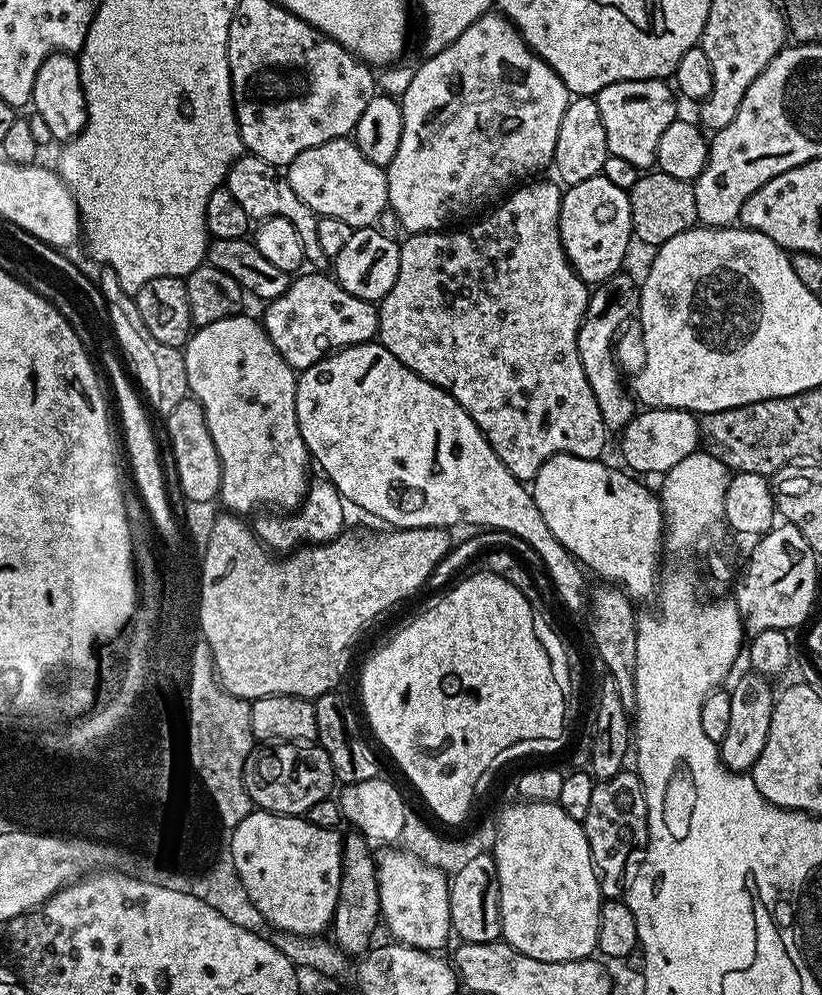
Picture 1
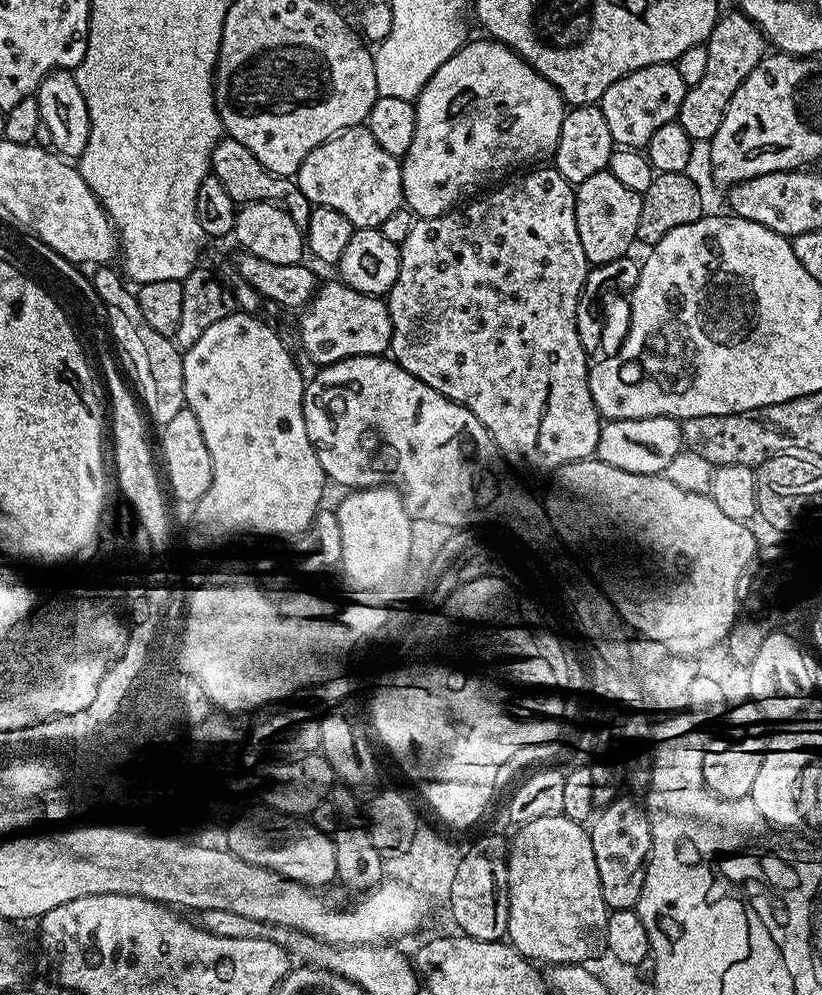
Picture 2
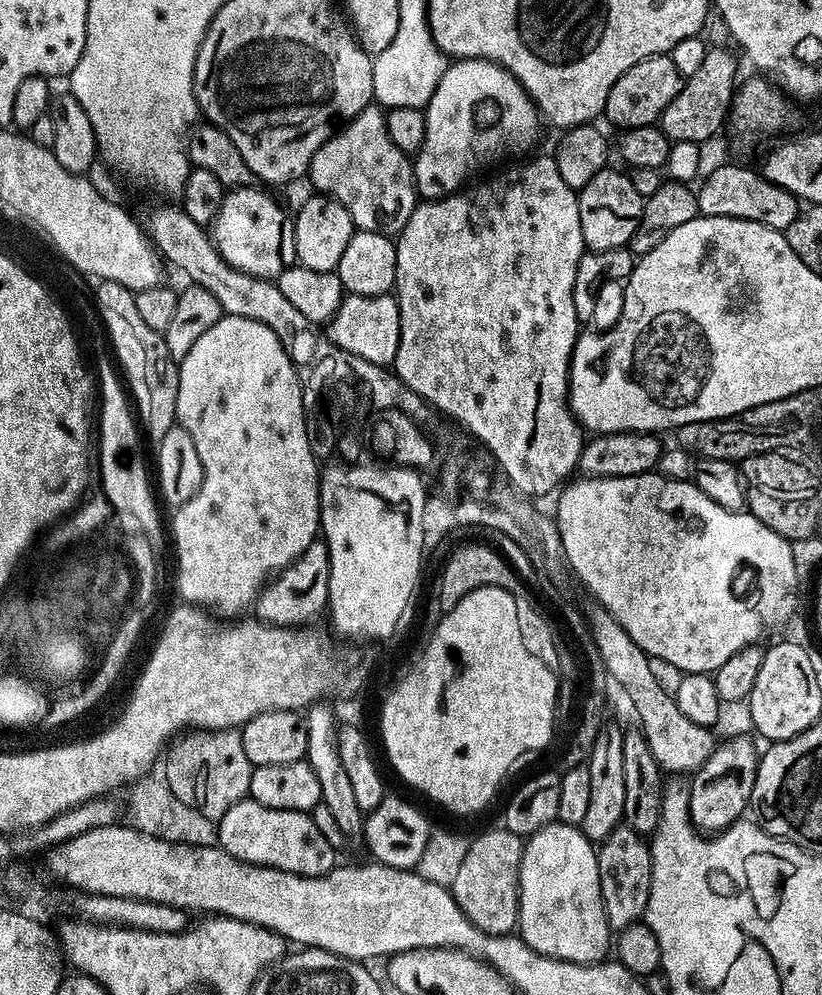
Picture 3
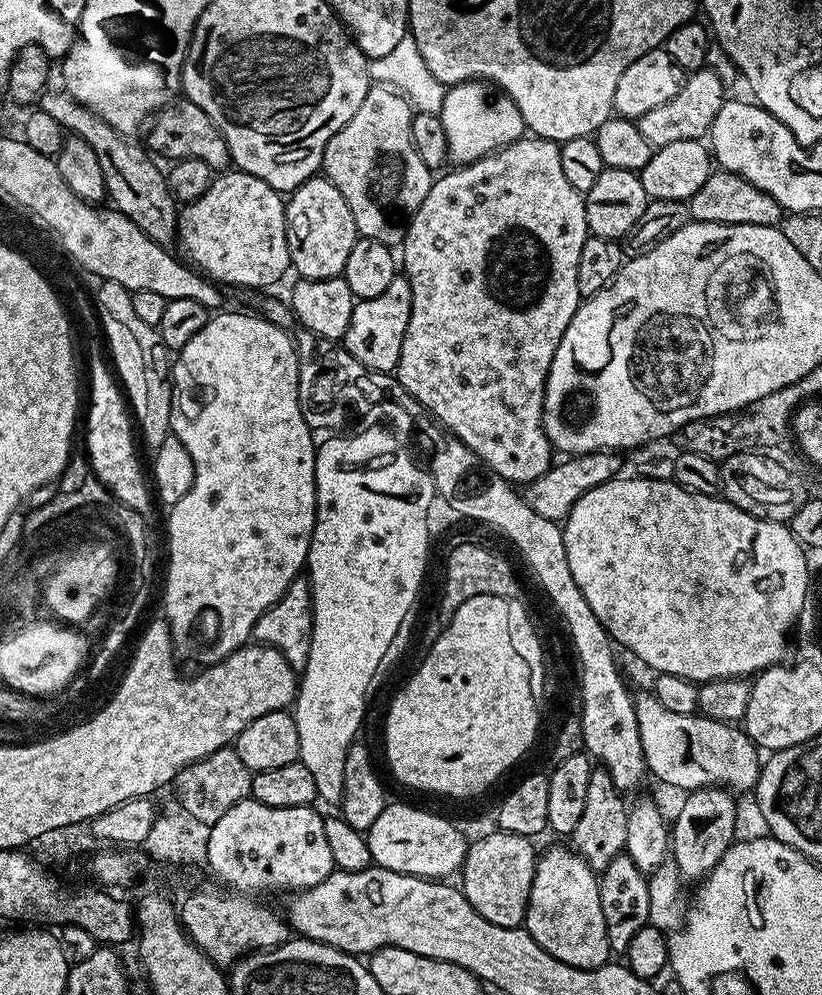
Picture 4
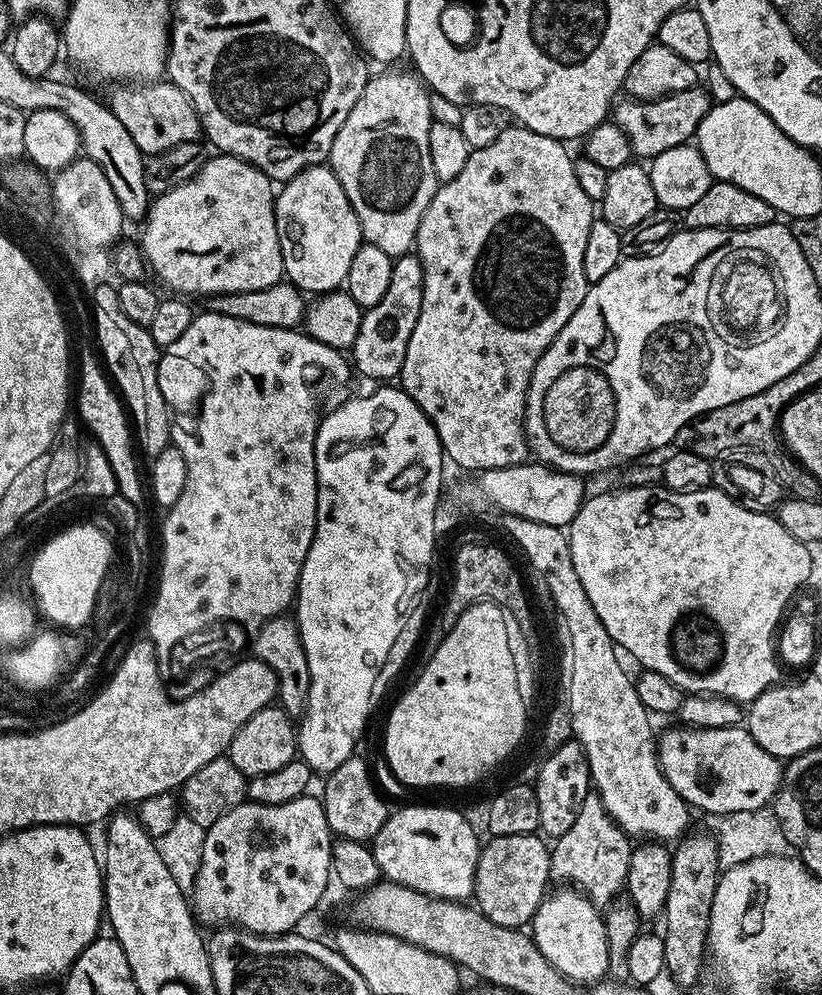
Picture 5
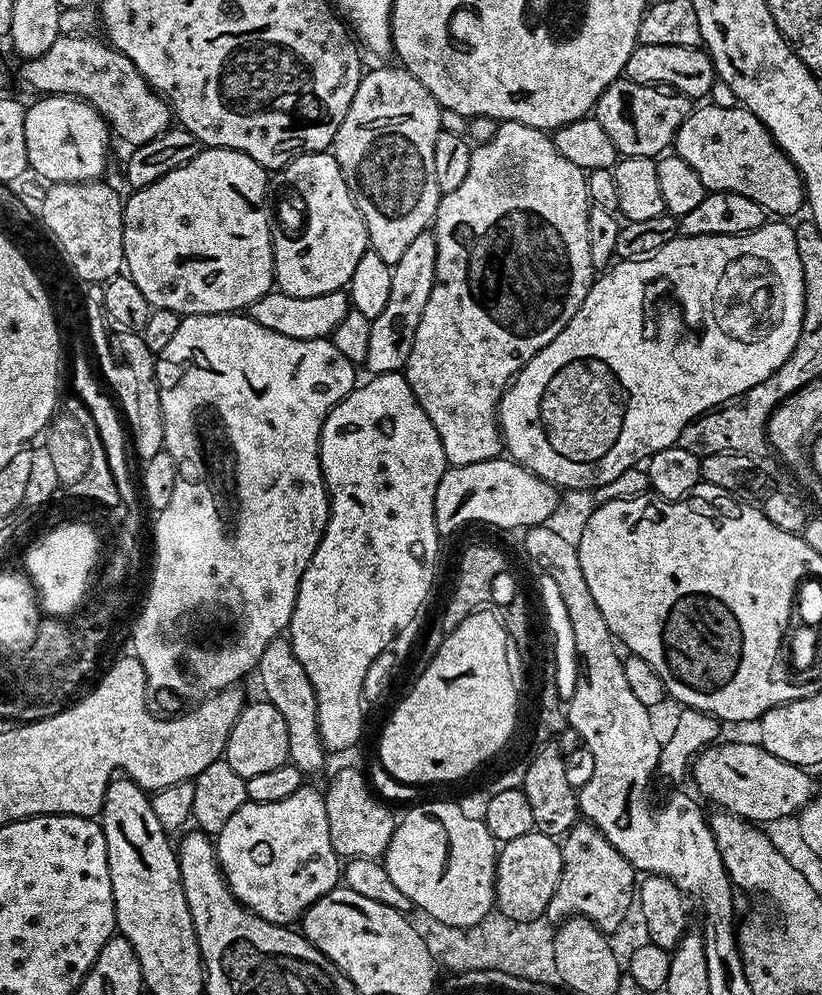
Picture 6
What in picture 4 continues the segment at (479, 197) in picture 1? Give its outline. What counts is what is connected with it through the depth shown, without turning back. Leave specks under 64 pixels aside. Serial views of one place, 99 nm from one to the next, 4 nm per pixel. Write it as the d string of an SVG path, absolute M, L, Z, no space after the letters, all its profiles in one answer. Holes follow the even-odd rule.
M467 80L453 84L445 91L439 115L446 130L448 159L453 165L463 166L489 156L525 135L524 119L518 106L505 92L482 80Z

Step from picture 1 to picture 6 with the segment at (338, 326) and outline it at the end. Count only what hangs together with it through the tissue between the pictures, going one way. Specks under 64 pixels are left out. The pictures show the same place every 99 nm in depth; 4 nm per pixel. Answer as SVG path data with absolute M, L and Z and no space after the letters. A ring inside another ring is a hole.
M425 230L410 242L406 254L398 258L398 262L392 265L392 277L390 278L390 302L386 302L386 310L374 318L370 326L370 346L366 350L364 364L369 368L369 373L399 372L405 367L410 358L410 350L414 346L414 334L418 334L418 322L422 318L422 310L426 310L426 302L430 299L430 290L434 286L434 266L436 265L436 237L431 231Z

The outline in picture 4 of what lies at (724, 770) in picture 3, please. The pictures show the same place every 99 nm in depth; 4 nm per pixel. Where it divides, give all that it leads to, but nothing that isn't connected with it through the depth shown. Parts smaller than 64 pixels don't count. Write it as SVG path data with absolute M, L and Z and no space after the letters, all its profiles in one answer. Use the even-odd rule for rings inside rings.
M698 788L687 793L684 805L670 828L670 856L685 881L703 881L718 866L722 854L731 848L736 836L736 800L727 788Z

